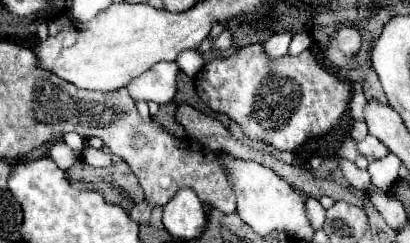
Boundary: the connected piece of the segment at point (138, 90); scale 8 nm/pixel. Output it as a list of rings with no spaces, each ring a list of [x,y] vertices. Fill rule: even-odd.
[[[158,62],[146,70],[140,78],[128,84],[134,100],[152,100],[166,104],[174,100],[174,76],[178,76],[176,62]]]

